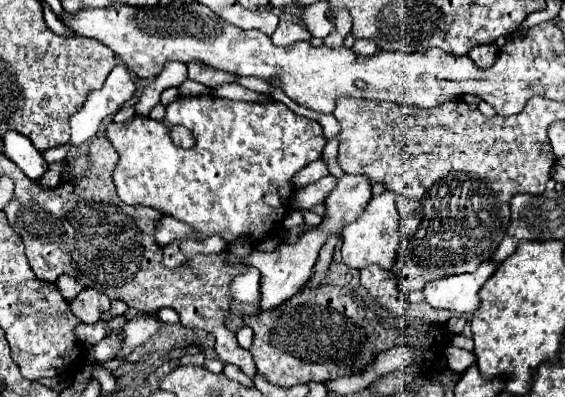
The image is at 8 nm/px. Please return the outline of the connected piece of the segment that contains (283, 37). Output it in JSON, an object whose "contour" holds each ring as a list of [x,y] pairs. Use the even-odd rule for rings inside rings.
{"contour":[[[280,20],[276,32],[272,34],[272,44],[276,46],[288,46],[292,42],[298,42],[298,40],[310,40],[310,32],[296,24],[296,22],[288,22],[288,20]]]}

